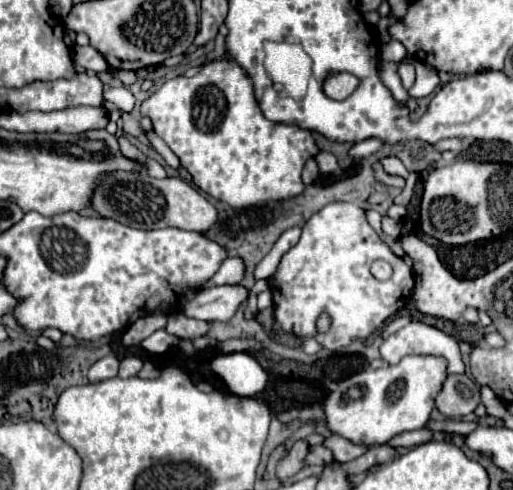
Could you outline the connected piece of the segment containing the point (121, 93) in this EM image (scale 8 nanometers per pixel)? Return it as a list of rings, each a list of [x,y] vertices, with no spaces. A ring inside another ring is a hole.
[[[110,88],[110,90],[106,90],[106,100],[114,102],[120,110],[126,110],[126,112],[130,112],[132,106],[134,106],[134,96],[126,88]]]

